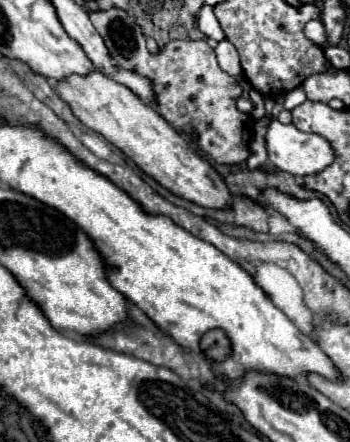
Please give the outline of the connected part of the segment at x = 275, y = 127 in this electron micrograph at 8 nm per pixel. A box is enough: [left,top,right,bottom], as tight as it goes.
[266,119,334,175]

